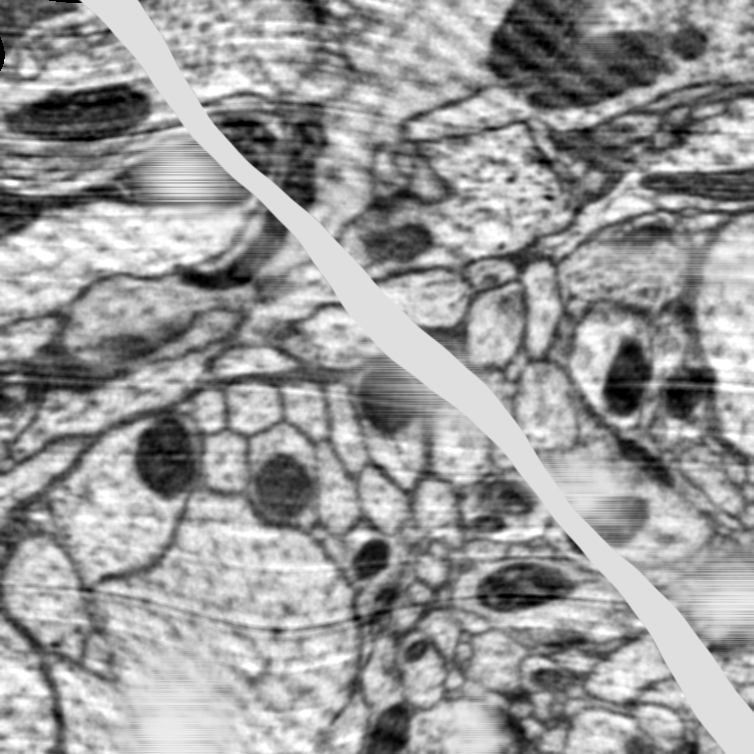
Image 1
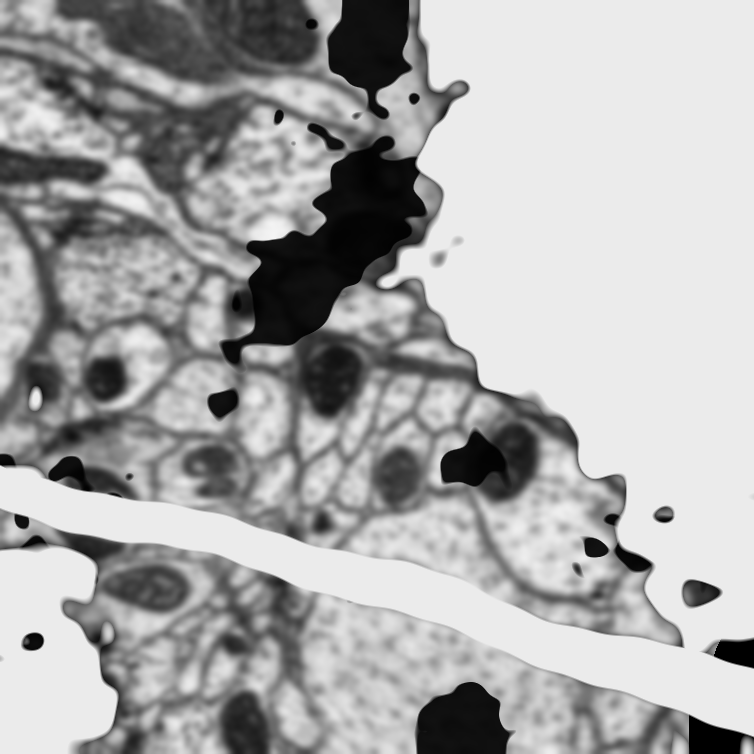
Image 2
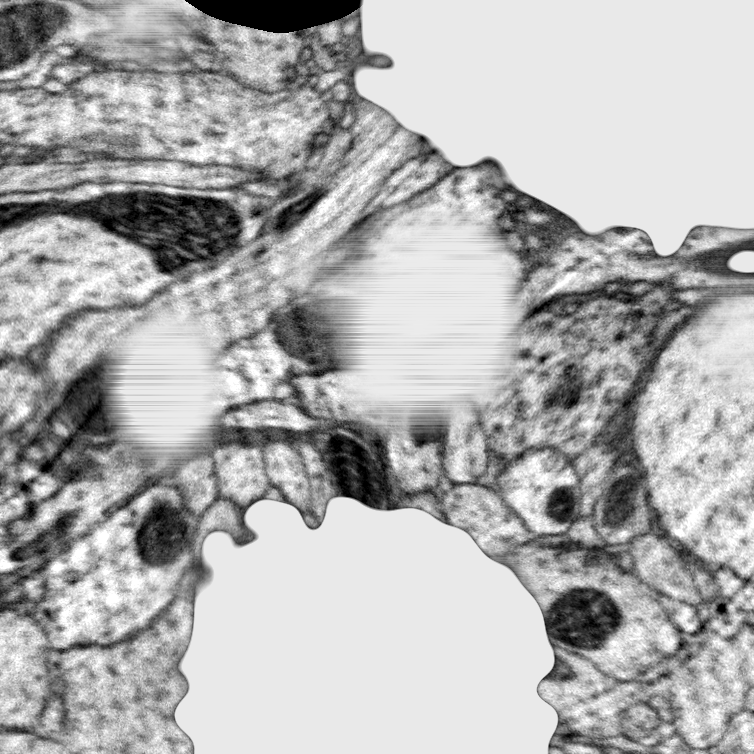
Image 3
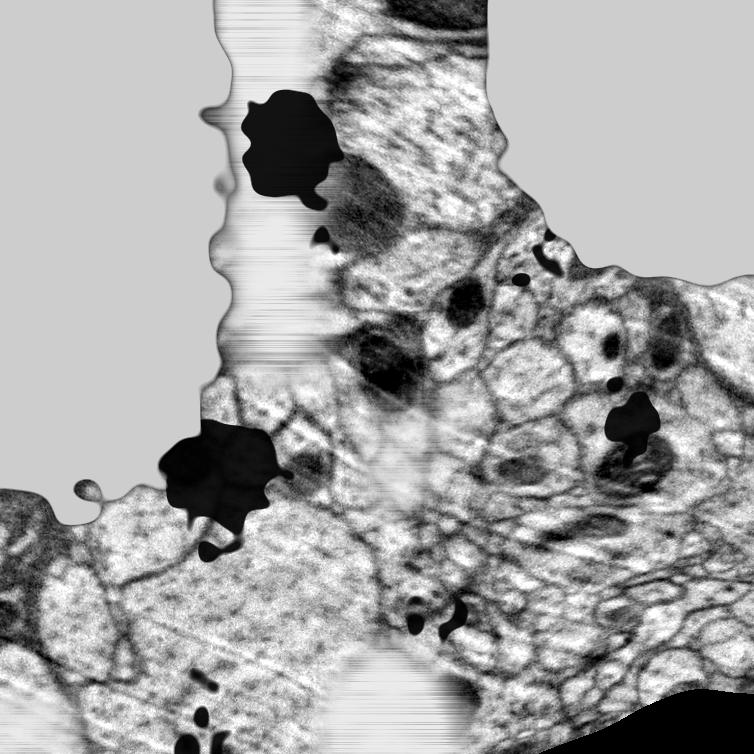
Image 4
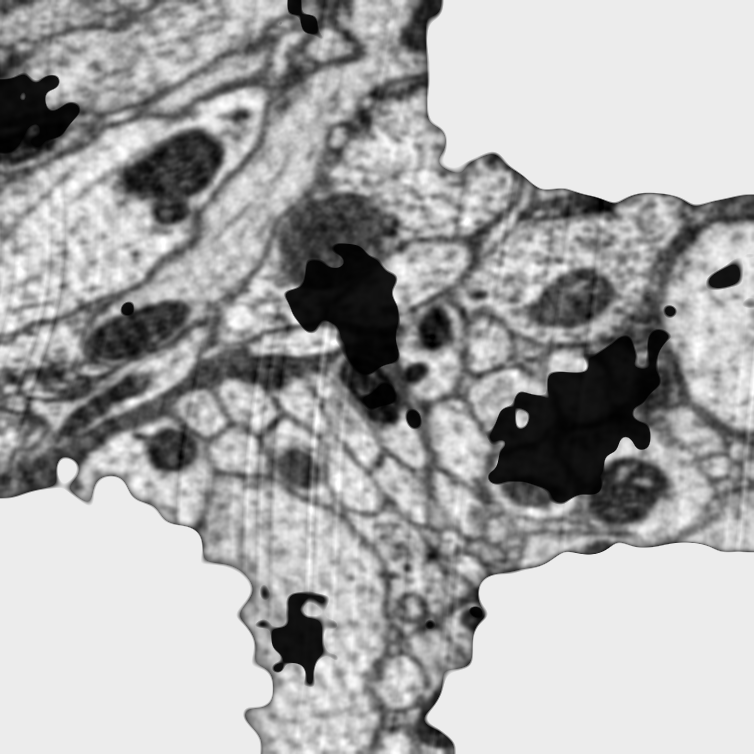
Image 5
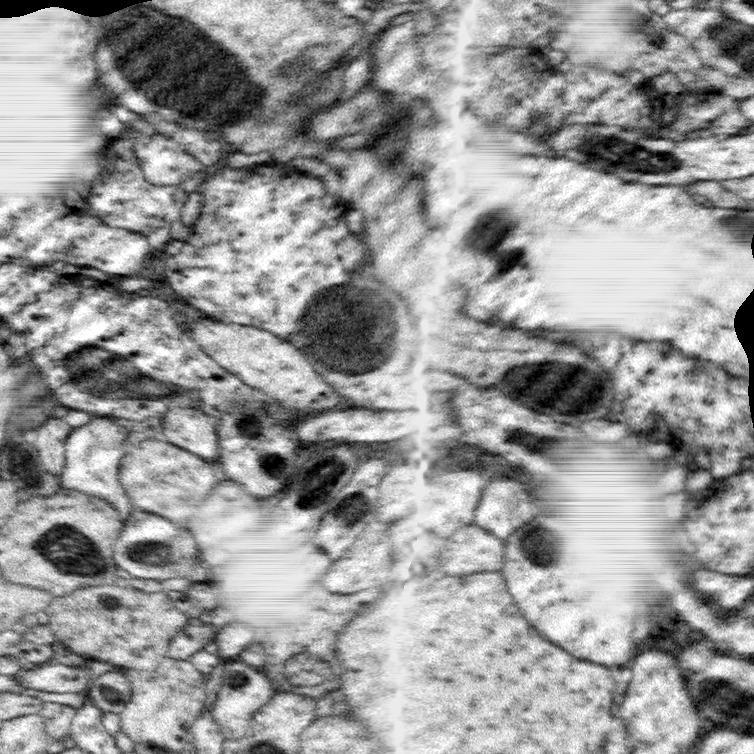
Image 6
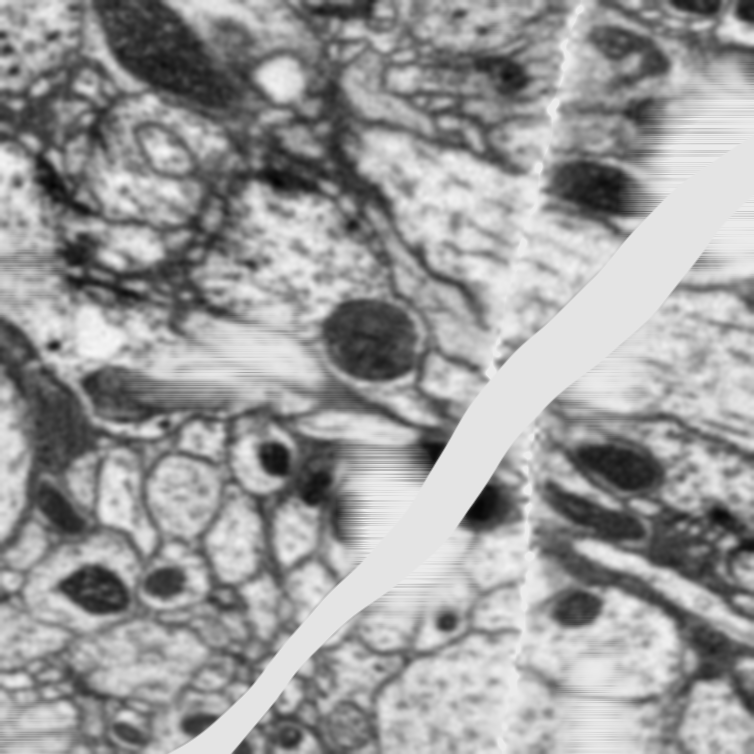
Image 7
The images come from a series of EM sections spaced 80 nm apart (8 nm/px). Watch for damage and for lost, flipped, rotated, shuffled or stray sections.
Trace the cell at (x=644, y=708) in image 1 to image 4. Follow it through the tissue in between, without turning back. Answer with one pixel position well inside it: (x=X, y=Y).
(x=736, y=648)

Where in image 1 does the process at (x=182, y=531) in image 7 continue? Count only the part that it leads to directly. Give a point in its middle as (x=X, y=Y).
(x=545, y=417)

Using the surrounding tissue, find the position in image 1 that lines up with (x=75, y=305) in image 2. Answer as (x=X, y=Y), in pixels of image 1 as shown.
(x=666, y=303)

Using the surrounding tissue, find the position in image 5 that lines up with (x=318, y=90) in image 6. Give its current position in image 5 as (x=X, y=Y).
(x=380, y=23)

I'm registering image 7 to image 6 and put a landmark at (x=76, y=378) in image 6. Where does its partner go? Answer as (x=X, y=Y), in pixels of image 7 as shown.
(x=94, y=398)

